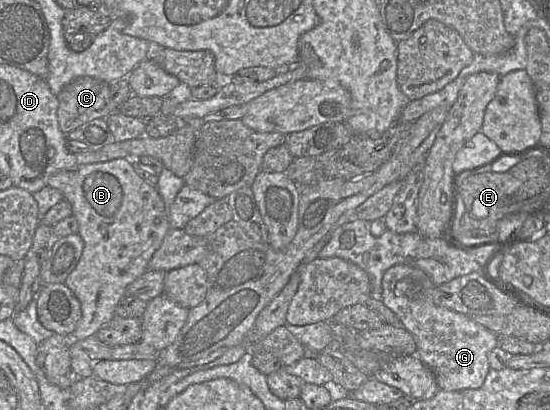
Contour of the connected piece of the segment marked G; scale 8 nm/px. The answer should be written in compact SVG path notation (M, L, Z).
M394 265L383 275L381 300L413 335L417 344L416 356L433 372L439 389L478 389L490 370L488 355L498 346L498 336L467 315L436 305L435 288L421 269Z

